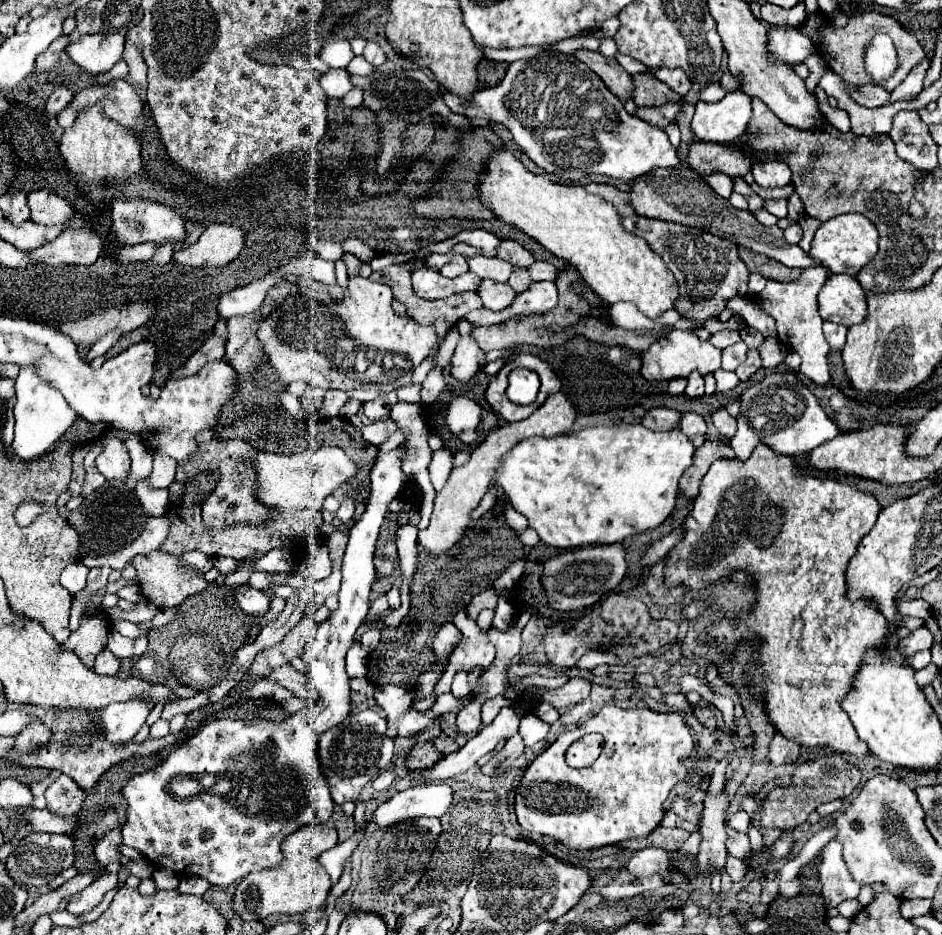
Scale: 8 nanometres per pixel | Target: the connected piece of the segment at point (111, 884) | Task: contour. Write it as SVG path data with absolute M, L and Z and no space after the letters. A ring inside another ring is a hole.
M103 873L101 877L97 877L87 889L75 893L71 899L69 899L69 905L67 905L67 911L69 913L75 913L75 915L81 915L81 913L87 913L91 911L95 905L101 903L103 895L111 889L115 889L119 883L117 875L115 873Z

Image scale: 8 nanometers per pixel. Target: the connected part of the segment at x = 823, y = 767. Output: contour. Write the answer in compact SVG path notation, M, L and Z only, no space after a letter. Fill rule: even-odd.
M833 757L805 761L795 769L793 783L789 787L775 789L765 797L763 809L761 809L761 825L769 827L769 829L781 829L781 831L799 827L805 823L807 815L811 811L815 811L817 805L851 795L851 791L859 785L859 779L861 779L861 773L853 765L833 761ZM831 769L835 769L835 773L831 773Z

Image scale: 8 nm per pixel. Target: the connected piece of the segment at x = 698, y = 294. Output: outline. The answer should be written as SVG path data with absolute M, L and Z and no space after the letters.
M589 183L585 189L593 195L601 195L605 201L611 201L623 221L623 227L627 233L641 235L649 247L669 265L673 271L677 283L679 283L679 301L677 309L685 313L685 317L703 321L707 317L717 317L723 311L723 303L731 297L737 295L747 295L747 281L749 281L749 269L747 265L739 259L739 249L735 241L721 239L713 233L707 233L697 227L685 227L677 223L667 223L667 221L657 221L657 219L645 219L639 217L629 201L627 193L619 191L613 185L603 185L603 183Z

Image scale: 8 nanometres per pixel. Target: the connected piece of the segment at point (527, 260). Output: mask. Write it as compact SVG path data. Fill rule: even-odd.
M511 239L501 241L501 245L497 247L495 257L503 259L503 261L509 261L515 267L529 267L535 261L531 251L527 251L523 245L519 245L517 241L511 241Z

